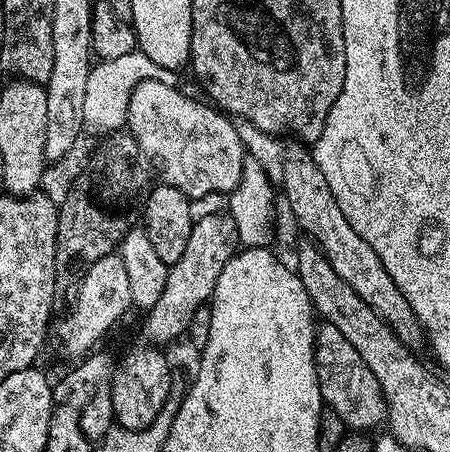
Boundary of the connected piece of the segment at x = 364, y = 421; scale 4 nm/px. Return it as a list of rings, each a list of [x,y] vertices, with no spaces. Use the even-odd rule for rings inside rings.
[[[323,323],[316,328],[315,366],[324,406],[337,411],[348,430],[371,431],[367,429],[375,429],[386,422],[387,404],[377,383],[377,375],[365,367],[365,359],[357,355],[357,347],[353,347],[337,327]]]

